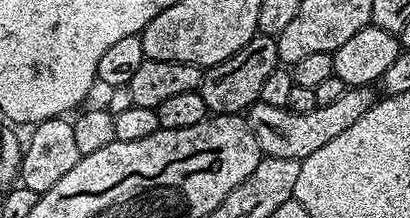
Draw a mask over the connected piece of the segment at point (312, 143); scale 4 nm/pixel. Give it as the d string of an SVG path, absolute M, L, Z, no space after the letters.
M371 86L350 87L344 90L342 97L325 107L310 109L310 113L292 113L287 107L275 107L262 102L255 102L246 112L248 128L254 133L261 152L267 157L290 157L291 159L302 160L310 157L322 145L334 141L338 133L346 133L362 113L366 113L377 102L378 95L375 95Z

